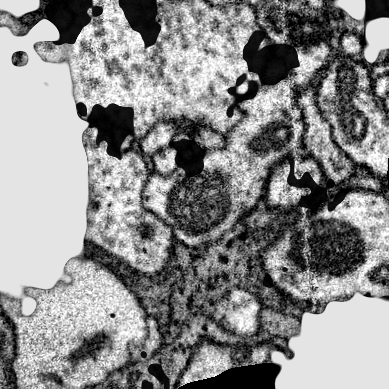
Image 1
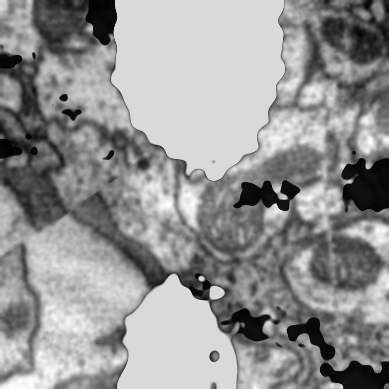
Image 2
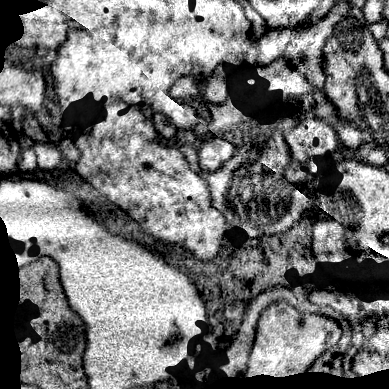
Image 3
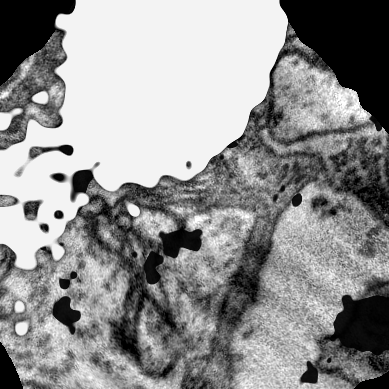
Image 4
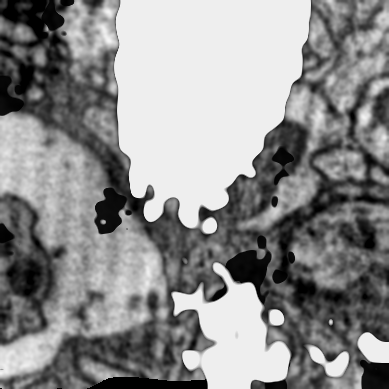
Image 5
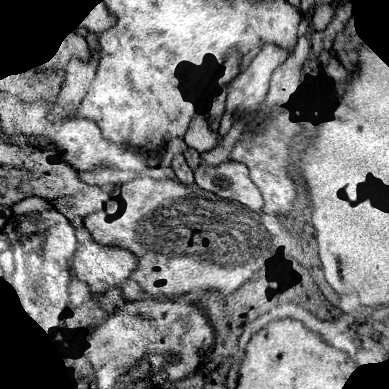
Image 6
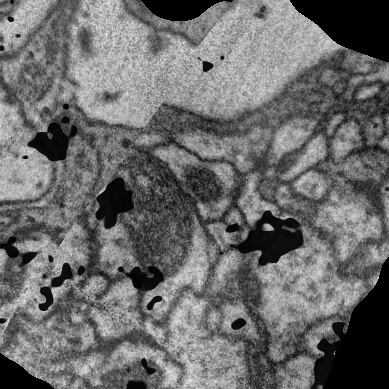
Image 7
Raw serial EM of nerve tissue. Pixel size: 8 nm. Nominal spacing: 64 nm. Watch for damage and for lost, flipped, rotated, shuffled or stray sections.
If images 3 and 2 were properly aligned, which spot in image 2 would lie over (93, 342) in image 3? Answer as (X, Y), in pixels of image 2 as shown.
(45, 320)

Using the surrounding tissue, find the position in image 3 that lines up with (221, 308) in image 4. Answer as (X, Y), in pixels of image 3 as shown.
(115, 194)

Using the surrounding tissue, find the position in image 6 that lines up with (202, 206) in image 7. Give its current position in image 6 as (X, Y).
(207, 182)

